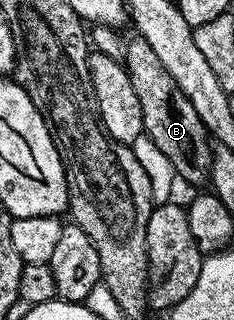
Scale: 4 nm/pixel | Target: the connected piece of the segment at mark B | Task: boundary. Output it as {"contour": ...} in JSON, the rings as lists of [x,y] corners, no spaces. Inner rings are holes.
{"contour":[[[134,33],[131,36],[131,39],[127,38],[124,43],[124,66],[132,81],[132,90],[136,92],[136,97],[140,101],[140,113],[144,113],[142,130],[145,138],[150,139],[152,145],[156,145],[156,149],[160,149],[160,153],[164,153],[164,157],[168,157],[168,161],[172,161],[174,174],[181,182],[183,179],[186,183],[203,182],[205,184],[210,177],[212,148],[208,132],[202,126],[196,109],[192,109],[192,101],[188,101],[188,97],[184,97],[184,93],[180,89],[180,85],[176,85],[176,81],[172,81],[172,73],[168,73],[168,69],[164,69],[164,65],[160,65],[160,57],[156,57],[156,53],[152,53],[152,45],[148,45],[148,41],[144,41],[142,35]]]}

